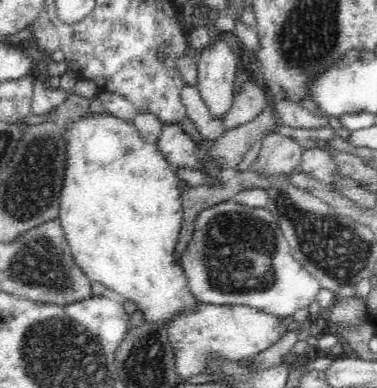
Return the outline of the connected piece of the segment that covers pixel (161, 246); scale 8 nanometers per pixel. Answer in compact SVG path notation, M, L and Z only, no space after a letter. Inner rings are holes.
M89 113L76 123L69 124L68 131L65 133L65 142L68 144L68 159L66 160L65 180L60 195L60 210L58 218L61 220L64 236L68 241L71 256L74 257L76 265L85 273L92 282L99 282L122 296L126 296L128 301L132 300L146 323L162 323L169 326L179 315L190 315L201 307L201 302L190 292L189 281L185 276L185 269L182 268L181 260L177 257L177 242L179 232L182 228L183 206L180 192L180 179L176 168L172 167L165 159L165 156L158 150L157 143L146 142L146 139L136 130L133 123L120 120L111 114Z

